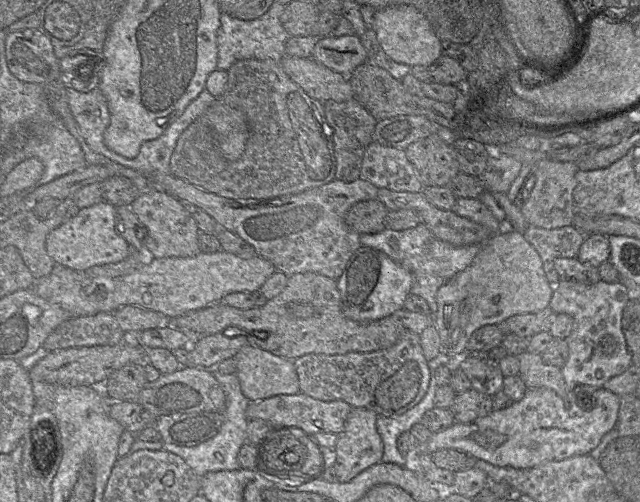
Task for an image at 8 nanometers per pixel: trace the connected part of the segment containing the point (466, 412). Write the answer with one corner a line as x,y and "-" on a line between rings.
473,388
455,395
449,408
457,423
472,423
493,411
492,396

